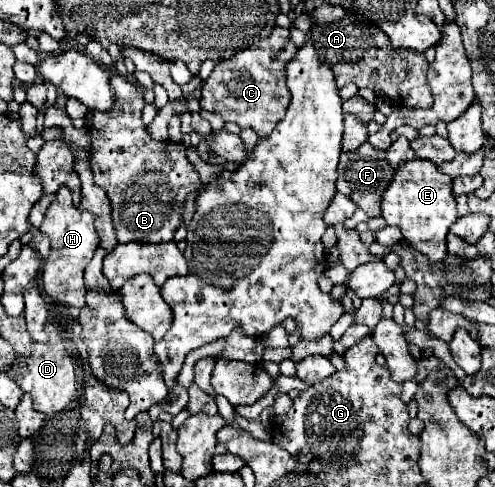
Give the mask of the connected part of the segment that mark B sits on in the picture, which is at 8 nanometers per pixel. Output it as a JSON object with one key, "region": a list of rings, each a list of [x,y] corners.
{"region":[[[115,74],[111,78],[111,88],[115,92],[115,104],[109,112],[95,112],[91,120],[91,168],[95,176],[95,184],[101,186],[113,210],[113,228],[117,234],[117,242],[169,242],[173,240],[175,230],[179,228],[181,212],[185,206],[185,196],[201,188],[201,180],[197,172],[187,172],[187,150],[183,144],[175,142],[159,142],[153,140],[141,120],[141,112],[145,106],[143,88],[129,82],[127,78]]]}

